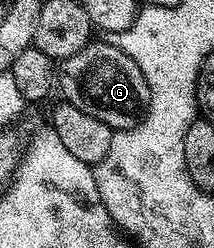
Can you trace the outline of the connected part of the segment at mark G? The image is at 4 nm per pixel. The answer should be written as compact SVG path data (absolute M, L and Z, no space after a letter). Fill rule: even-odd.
M99 39L93 40L84 48L81 53L68 57L62 62L58 69L58 89L64 92L63 97L67 104L78 107L78 111L86 111L86 115L91 115L93 119L98 119L106 123L113 131L121 129L132 129L140 121L144 120L148 104L150 103L150 87L134 59L120 50L119 45L109 43Z

